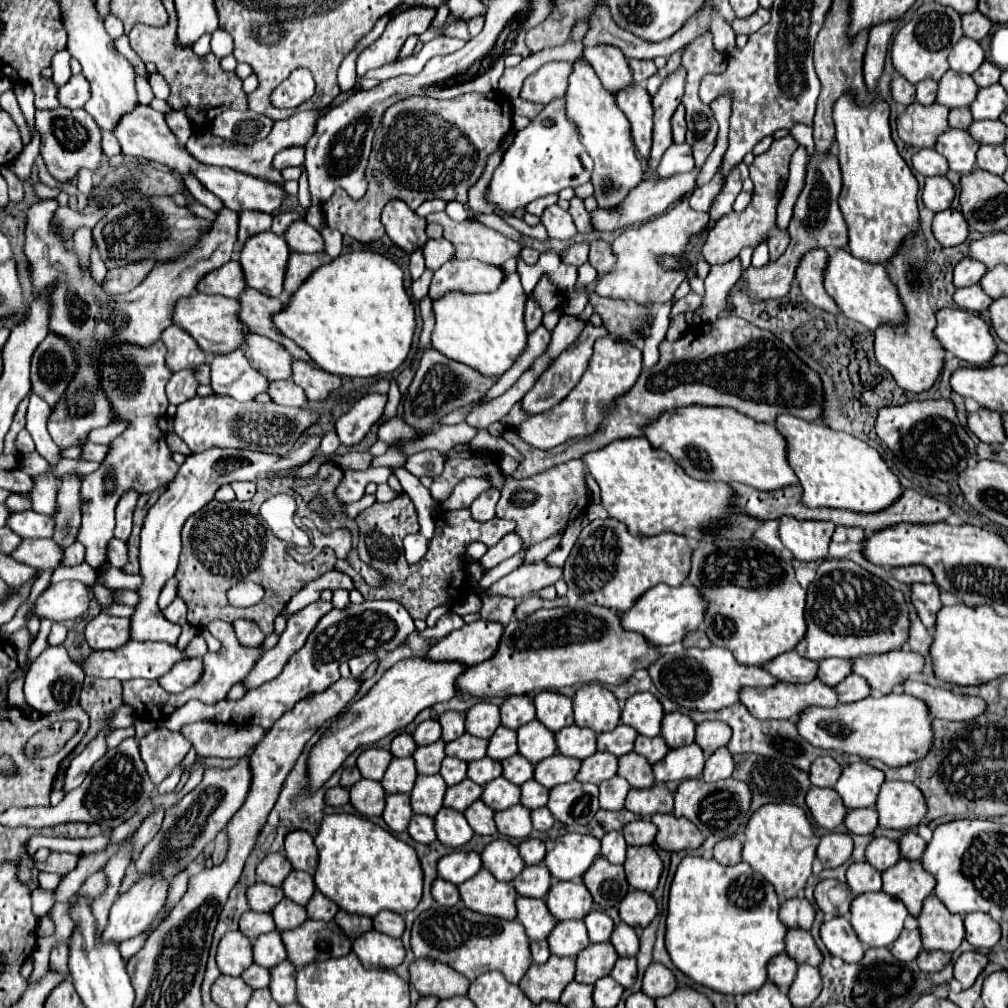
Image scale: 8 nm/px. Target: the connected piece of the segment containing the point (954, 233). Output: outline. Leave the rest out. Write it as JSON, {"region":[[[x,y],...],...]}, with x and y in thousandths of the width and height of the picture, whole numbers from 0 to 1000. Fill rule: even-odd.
{"region":[[[939,206],[936,210],[930,210],[926,216],[926,234],[934,244],[949,244],[959,238],[959,222],[951,208]]]}

